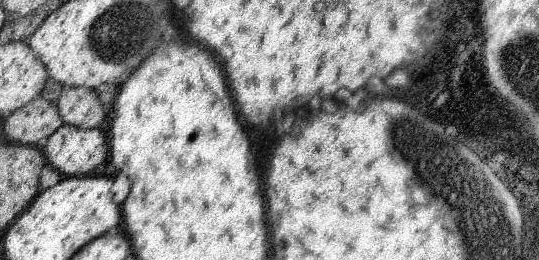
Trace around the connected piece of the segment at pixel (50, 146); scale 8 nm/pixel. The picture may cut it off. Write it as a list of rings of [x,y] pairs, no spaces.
[[[63,124],[53,134],[46,146],[42,148],[47,162],[64,177],[84,177],[91,174],[97,166],[101,166],[107,158],[107,142],[105,134],[98,127],[82,129],[73,125]]]

